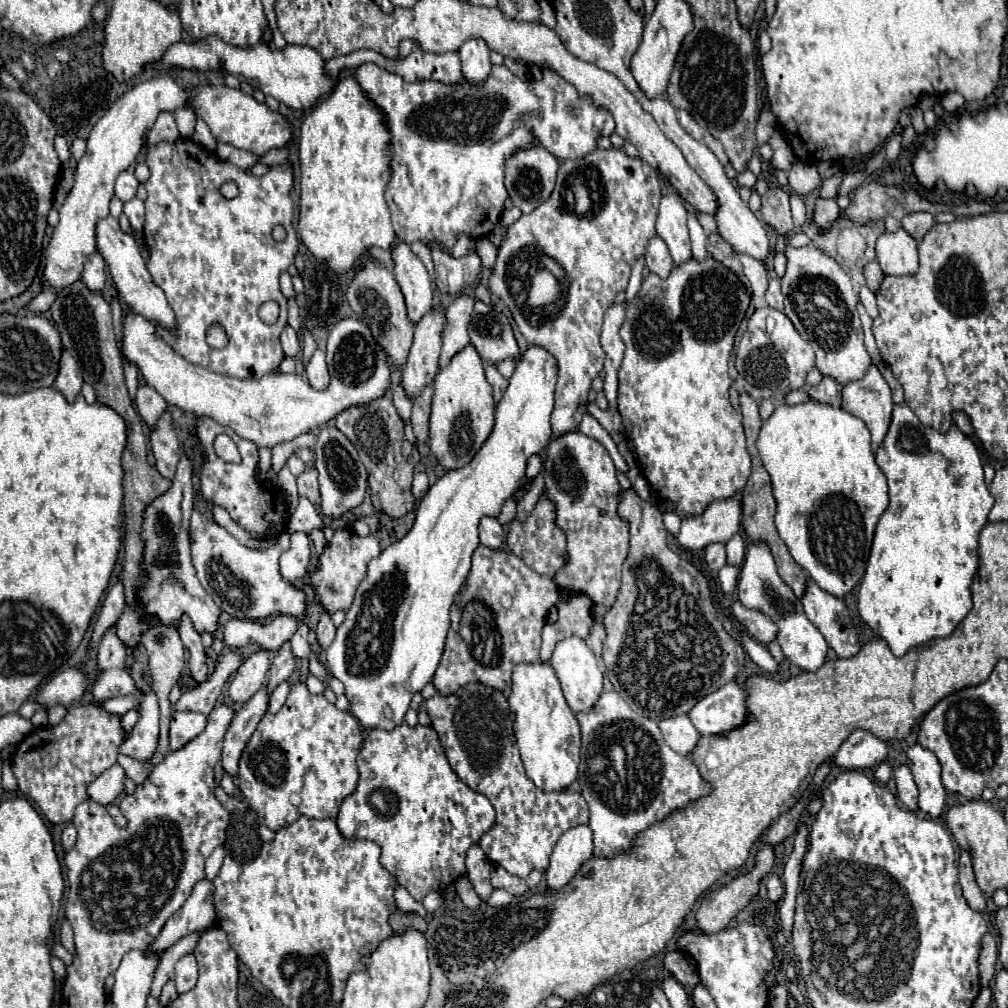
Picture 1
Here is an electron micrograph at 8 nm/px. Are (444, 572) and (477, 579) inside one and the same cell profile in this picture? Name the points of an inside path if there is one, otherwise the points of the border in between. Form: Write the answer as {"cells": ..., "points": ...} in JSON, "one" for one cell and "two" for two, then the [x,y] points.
{"cells":"two","points":[[443,653],[448,630],[450,629],[450,612],[454,598],[470,573],[472,556],[481,543]]}

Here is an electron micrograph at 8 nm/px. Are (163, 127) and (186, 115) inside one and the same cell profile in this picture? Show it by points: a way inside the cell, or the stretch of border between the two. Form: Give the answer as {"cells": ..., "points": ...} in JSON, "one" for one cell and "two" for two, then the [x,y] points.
{"cells":"two","points":[[172,113],[173,117],[175,118],[177,127],[179,129],[181,138]]}

